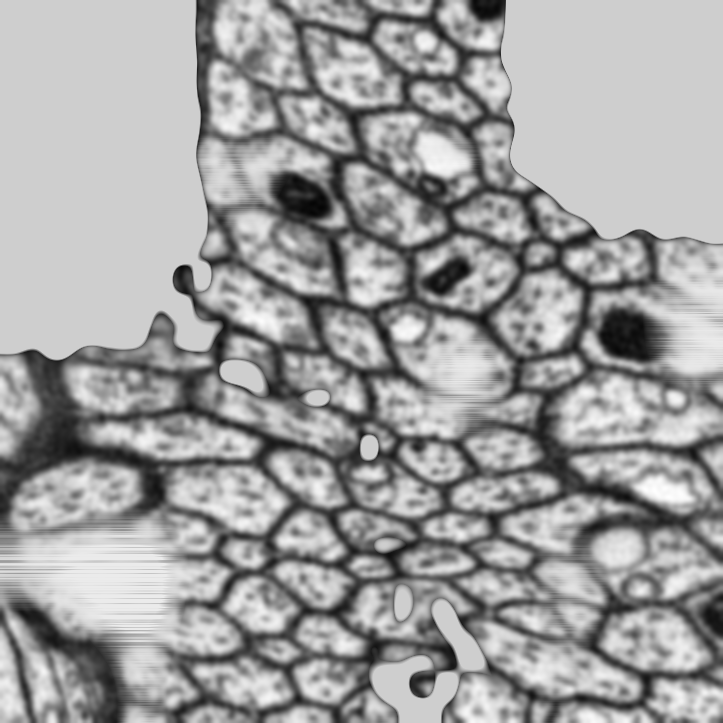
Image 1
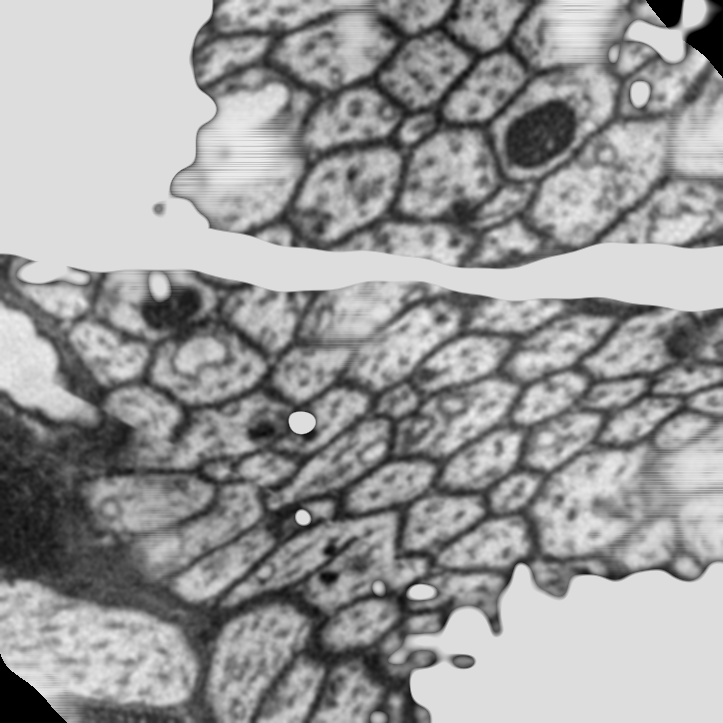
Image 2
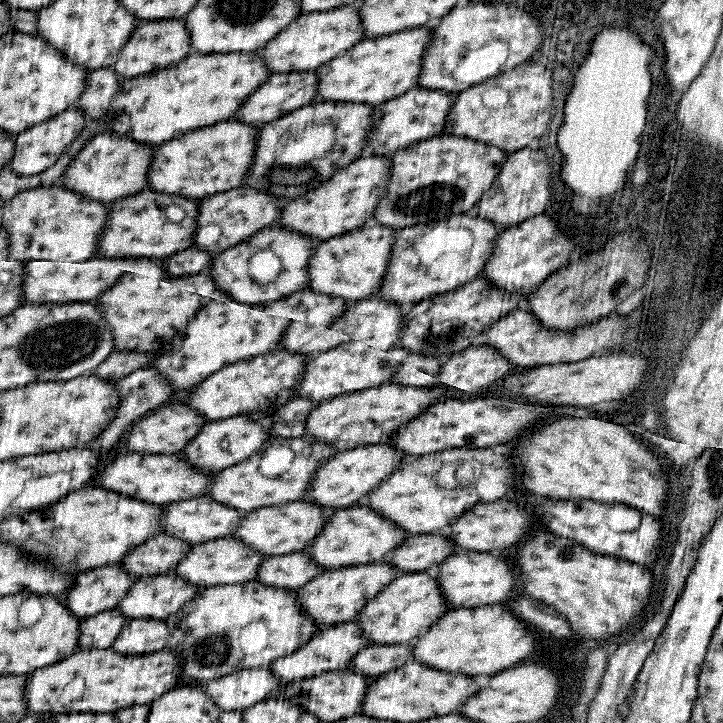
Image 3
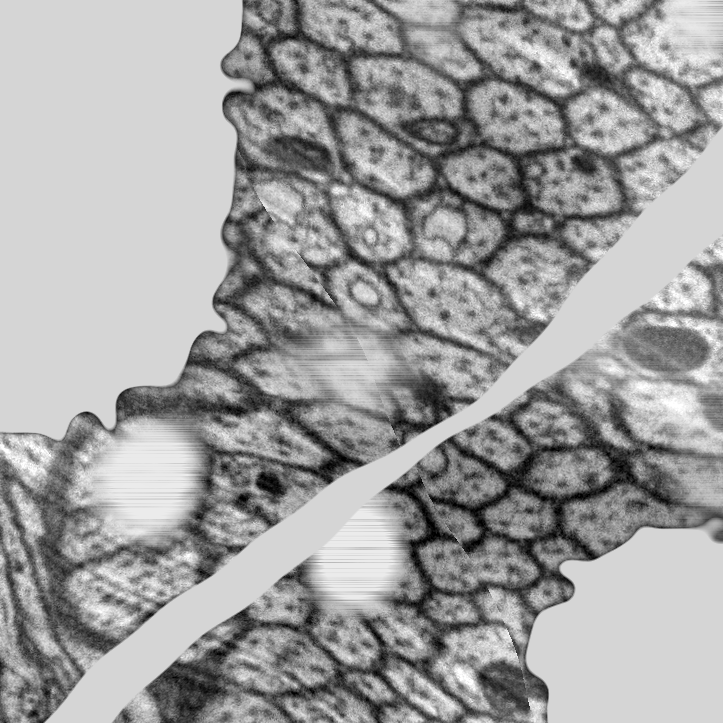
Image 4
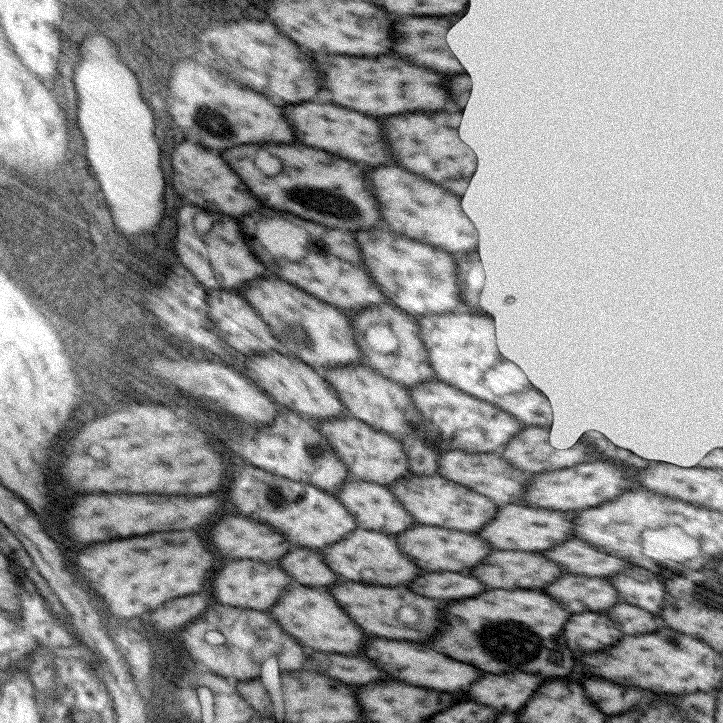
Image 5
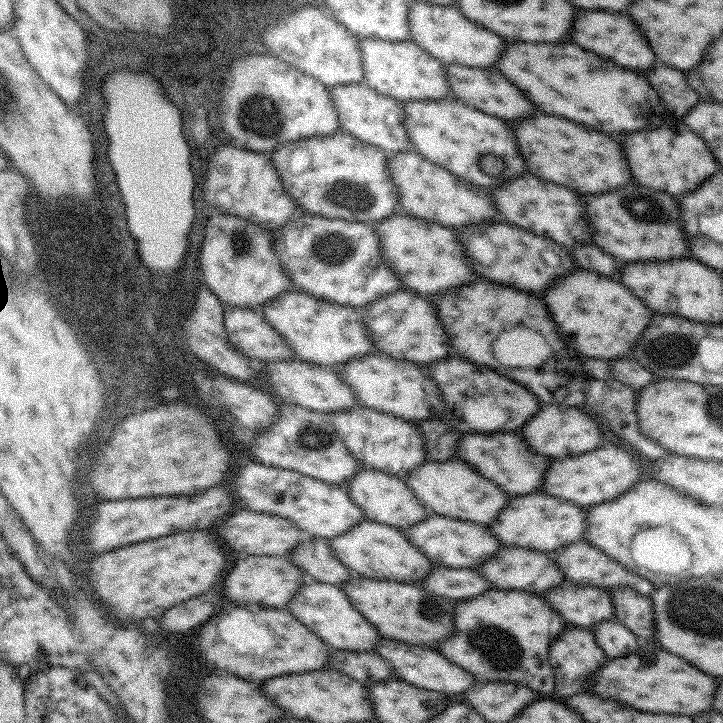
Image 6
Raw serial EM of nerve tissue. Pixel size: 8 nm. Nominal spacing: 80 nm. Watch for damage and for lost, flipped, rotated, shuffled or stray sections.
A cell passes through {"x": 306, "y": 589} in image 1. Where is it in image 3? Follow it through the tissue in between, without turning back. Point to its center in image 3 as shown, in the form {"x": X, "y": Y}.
{"x": 337, "y": 597}

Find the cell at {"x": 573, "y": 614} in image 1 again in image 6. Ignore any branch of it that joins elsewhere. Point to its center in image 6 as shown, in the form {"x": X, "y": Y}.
{"x": 612, "y": 638}

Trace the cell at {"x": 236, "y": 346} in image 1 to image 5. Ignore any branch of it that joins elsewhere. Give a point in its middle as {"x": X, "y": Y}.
{"x": 292, "y": 385}

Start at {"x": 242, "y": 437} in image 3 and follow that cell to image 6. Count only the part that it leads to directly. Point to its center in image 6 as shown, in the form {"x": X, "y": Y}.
{"x": 503, "y": 458}

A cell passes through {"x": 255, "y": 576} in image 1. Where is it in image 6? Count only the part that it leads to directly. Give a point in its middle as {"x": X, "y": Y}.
{"x": 323, "y": 608}

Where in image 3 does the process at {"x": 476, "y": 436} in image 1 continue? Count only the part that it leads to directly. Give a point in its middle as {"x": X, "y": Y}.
{"x": 171, "y": 430}

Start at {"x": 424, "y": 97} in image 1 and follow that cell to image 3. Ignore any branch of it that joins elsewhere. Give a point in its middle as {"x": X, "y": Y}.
{"x": 285, "y": 92}

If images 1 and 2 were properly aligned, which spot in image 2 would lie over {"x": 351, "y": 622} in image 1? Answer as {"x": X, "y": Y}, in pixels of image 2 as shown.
{"x": 548, "y": 561}

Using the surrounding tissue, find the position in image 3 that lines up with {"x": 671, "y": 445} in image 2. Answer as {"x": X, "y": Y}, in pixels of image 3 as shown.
{"x": 167, "y": 640}

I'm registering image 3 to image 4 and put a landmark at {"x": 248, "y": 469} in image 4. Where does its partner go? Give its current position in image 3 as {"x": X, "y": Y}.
{"x": 456, "y": 463}

